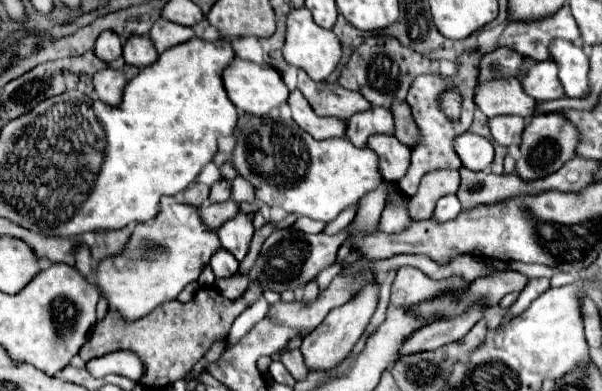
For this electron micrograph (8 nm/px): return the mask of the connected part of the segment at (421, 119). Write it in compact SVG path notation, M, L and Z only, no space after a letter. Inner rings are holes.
M474 52L474 54L462 54L462 58L458 60L458 74L454 78L442 78L442 76L422 76L422 78L416 78L408 90L408 104L412 108L412 114L414 114L414 120L418 122L420 130L422 130L422 140L412 148L412 164L410 164L410 170L406 172L406 176L402 178L402 182L398 182L396 186L400 188L400 192L404 192L406 196L414 196L416 190L418 190L418 184L422 180L422 176L430 170L440 170L440 168L460 168L460 158L458 154L454 152L454 138L468 132L470 124L472 124L472 118L474 118L474 88L472 86L466 86L466 82L474 82L476 74L478 74L478 60L480 60L480 54ZM444 88L460 88L462 90L462 114L460 114L460 120L454 122L450 118L446 118L442 114L442 110L438 108L438 102L436 102L436 96L444 90Z

